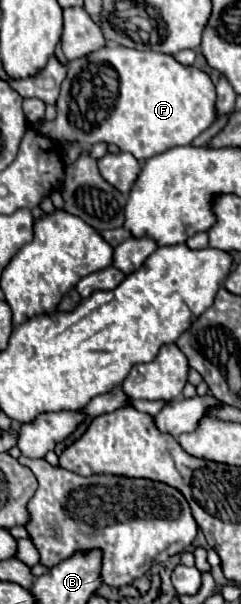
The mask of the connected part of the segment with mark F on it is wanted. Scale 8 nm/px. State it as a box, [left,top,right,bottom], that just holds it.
[39,46,217,162]

